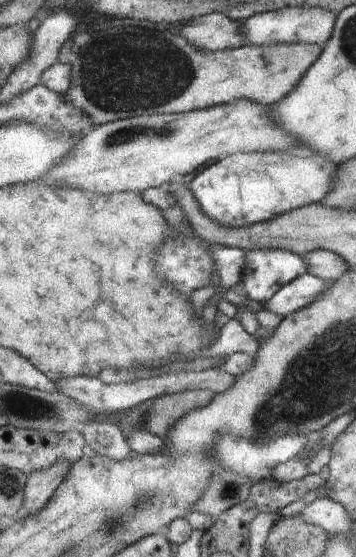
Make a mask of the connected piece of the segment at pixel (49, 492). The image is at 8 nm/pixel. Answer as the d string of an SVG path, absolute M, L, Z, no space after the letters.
M59 460L59 462L55 462L49 468L30 472L26 477L23 508L19 513L19 517L39 512L55 494L69 470L69 464Z

